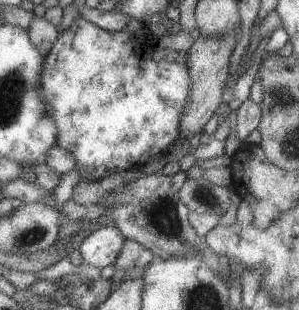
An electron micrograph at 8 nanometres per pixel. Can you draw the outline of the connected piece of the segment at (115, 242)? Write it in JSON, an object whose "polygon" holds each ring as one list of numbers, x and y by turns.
{"polygon":[[116,225,98,228,79,245,83,263,100,270,106,265,116,263,124,242,125,237]]}

